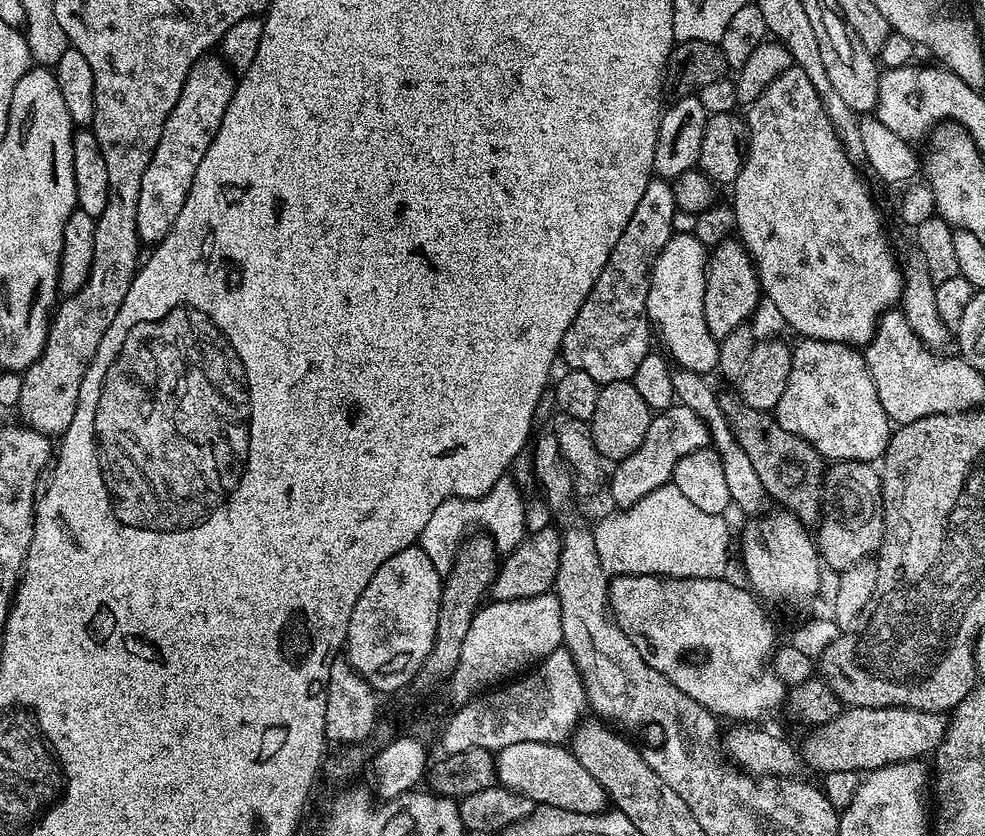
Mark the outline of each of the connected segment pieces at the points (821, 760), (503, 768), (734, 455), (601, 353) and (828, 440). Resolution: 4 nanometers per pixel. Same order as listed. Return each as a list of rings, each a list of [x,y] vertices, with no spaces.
[[[845,707],[838,718],[813,727],[804,740],[802,760],[819,774],[850,770],[867,774],[887,764],[918,760],[935,753],[944,740],[946,720],[939,712],[913,708],[850,708]]]
[[[514,742],[514,746],[499,749],[495,758],[497,781],[530,798],[537,806],[558,806],[558,810],[574,810],[574,814],[598,814],[609,807],[608,791],[561,744]]]
[[[678,368],[673,371],[671,381],[674,385],[677,401],[693,410],[694,414],[698,414],[702,418],[704,424],[711,434],[711,447],[713,451],[720,456],[722,468],[725,471],[726,487],[730,491],[732,504],[739,507],[746,514],[759,515],[764,509],[765,502],[768,502],[768,495],[762,487],[758,474],[751,465],[750,458],[747,457],[745,451],[733,437],[733,431],[730,430],[729,423],[726,422],[725,415],[722,414],[721,407],[718,406],[718,394],[716,390],[712,390],[711,386],[705,381],[707,380],[701,373],[690,372]]]
[[[653,178],[648,185],[646,186],[646,194],[642,194],[642,198],[638,201],[638,206],[634,210],[634,214],[630,214],[630,222],[626,226],[626,230],[622,230],[622,238],[618,238],[618,246],[614,246],[614,250],[610,254],[610,258],[606,262],[606,266],[602,266],[602,274],[598,274],[598,282],[594,282],[594,286],[590,290],[590,294],[586,298],[586,302],[582,302],[582,310],[578,310],[578,314],[574,318],[574,322],[570,322],[570,330],[566,330],[566,334],[564,335],[564,342],[562,345],[562,360],[565,360],[566,363],[568,363],[567,367],[569,369],[578,371],[578,372],[585,372],[586,374],[590,374],[590,378],[594,378],[594,382],[596,384],[599,384],[601,386],[605,384],[609,384],[610,382],[622,382],[623,380],[631,380],[632,375],[638,370],[638,366],[642,363],[642,358],[646,358],[646,354],[650,351],[653,351],[654,348],[654,329],[648,319],[648,286],[650,283],[650,258],[654,258],[655,256],[662,251],[662,249],[666,246],[666,242],[672,235],[674,235],[674,227],[672,228],[672,223],[675,222],[676,216],[678,216],[678,209],[677,204],[675,200],[675,190],[673,188],[673,185],[669,183],[669,181],[661,180],[659,178]]]
[[[807,338],[801,339],[799,343],[800,345],[792,348],[790,376],[786,378],[786,390],[782,390],[782,398],[774,409],[774,415],[782,430],[790,430],[790,434],[798,434],[803,440],[810,442],[810,446],[814,446],[814,450],[818,450],[818,454],[828,462],[879,461],[892,436],[894,425],[888,419],[886,410],[882,410],[878,390],[870,378],[870,370],[863,355],[851,344]]]

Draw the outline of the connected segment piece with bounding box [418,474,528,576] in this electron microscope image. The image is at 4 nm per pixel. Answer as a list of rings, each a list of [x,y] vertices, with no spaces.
[[[513,475],[503,476],[494,484],[485,496],[478,499],[458,498],[451,496],[434,510],[433,516],[426,522],[422,530],[418,546],[425,550],[430,562],[442,576],[447,575],[457,556],[457,550],[467,539],[472,525],[479,525],[483,531],[491,535],[497,551],[507,554],[512,552],[524,540],[526,529],[526,506],[521,490]]]

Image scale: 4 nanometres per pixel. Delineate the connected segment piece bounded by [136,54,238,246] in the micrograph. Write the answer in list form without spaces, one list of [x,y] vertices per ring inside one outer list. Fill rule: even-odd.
[[[216,54],[201,56],[190,70],[182,94],[178,94],[178,102],[174,102],[174,110],[170,110],[170,118],[166,118],[166,126],[162,126],[162,138],[158,138],[150,166],[146,166],[146,174],[142,174],[136,225],[145,245],[159,244],[162,238],[166,238],[170,226],[174,226],[174,218],[178,218],[182,202],[186,202],[190,194],[194,174],[198,174],[198,165],[202,158],[206,158],[206,150],[210,150],[218,126],[222,126],[226,106],[230,106],[237,83],[233,69]]]

